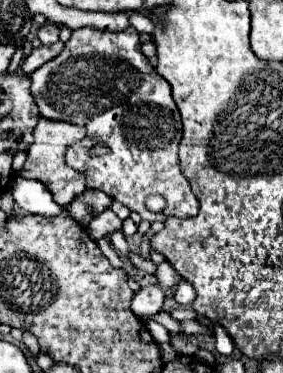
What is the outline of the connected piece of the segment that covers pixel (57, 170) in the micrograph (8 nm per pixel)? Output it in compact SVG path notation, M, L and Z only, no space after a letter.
M39 116L39 122L33 130L35 142L27 150L27 160L25 160L25 166L21 168L19 176L43 182L49 188L49 192L53 194L55 202L61 204L61 206L67 206L77 194L81 194L85 190L85 174L67 166L65 150L71 144L83 140L85 134L87 134L85 126L77 126L77 124L71 124L71 122L59 122L59 120L47 120L47 118Z

